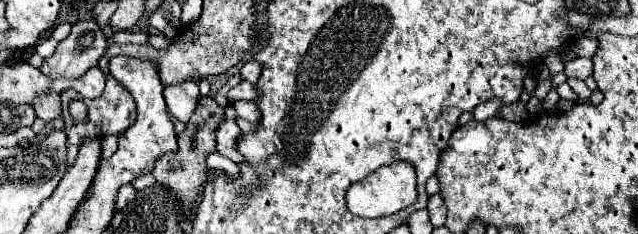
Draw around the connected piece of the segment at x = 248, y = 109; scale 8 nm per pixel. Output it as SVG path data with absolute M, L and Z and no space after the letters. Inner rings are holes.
M235 101L235 103L233 103L233 107L235 107L235 111L237 111L237 115L239 115L239 117L243 117L243 119L251 121L253 125L257 123L259 109L257 109L257 105L255 105L253 101Z

